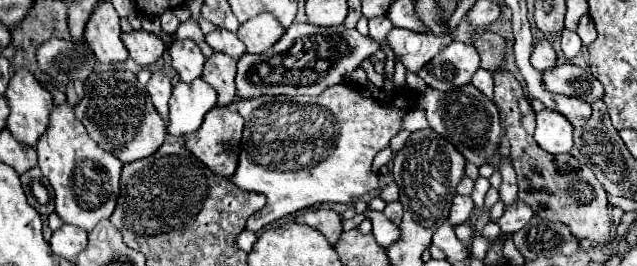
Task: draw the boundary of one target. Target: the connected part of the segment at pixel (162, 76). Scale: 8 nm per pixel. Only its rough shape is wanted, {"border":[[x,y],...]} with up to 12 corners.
{"border":[[154,73],[146,85],[162,119],[168,115],[172,83]]}

